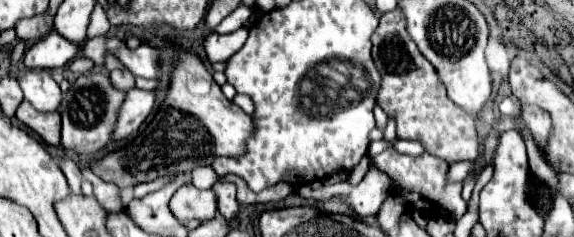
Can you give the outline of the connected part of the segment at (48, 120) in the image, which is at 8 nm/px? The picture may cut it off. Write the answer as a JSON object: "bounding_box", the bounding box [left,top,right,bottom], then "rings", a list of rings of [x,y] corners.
{"bounding_box":[16,99,60,145],"rings":[[[26,99],[20,103],[16,111],[18,121],[22,121],[26,127],[30,127],[34,133],[38,133],[46,143],[58,145],[60,143],[60,115],[58,111],[38,111],[26,103]]]}

